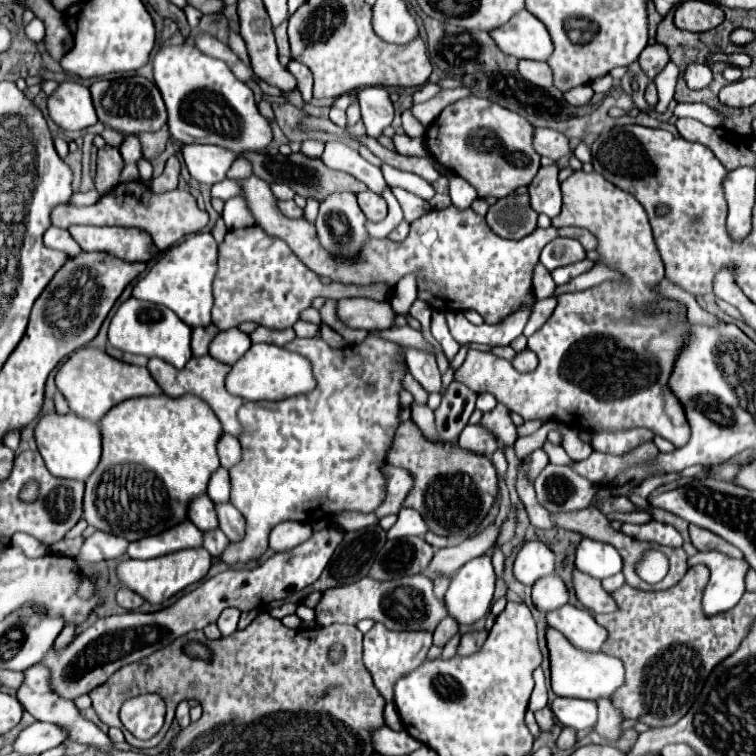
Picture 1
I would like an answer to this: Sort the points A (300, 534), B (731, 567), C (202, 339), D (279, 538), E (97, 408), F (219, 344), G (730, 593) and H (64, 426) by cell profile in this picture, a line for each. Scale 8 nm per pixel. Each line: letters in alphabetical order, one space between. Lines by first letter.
A D
B G
C
E
F
H

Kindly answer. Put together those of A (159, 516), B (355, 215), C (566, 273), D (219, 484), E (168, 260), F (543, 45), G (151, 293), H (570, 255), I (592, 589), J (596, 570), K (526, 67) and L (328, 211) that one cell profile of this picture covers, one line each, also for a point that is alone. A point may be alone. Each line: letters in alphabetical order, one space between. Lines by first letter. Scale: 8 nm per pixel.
A
B L
C
D
E G
F
H
I
J
K

